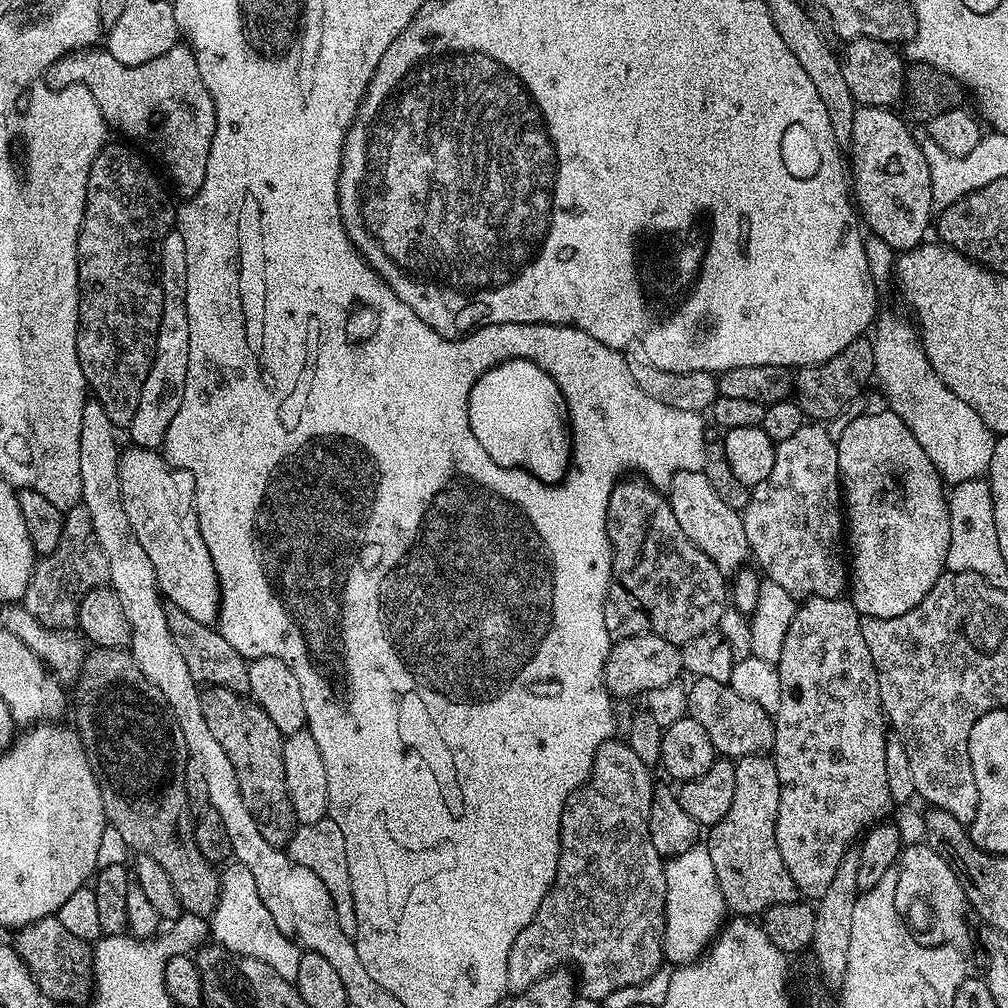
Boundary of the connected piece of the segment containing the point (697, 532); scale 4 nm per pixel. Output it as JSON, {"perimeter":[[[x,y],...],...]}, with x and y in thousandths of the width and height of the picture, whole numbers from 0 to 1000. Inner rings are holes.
{"perimeter":[[[677,466],[671,468],[661,485],[663,501],[669,506],[669,514],[673,514],[673,522],[681,529],[681,534],[688,538],[702,551],[704,558],[712,562],[712,565],[719,569],[730,569],[743,559],[744,549],[740,538],[738,514],[733,507],[720,502],[712,489],[704,482],[697,466]]]}

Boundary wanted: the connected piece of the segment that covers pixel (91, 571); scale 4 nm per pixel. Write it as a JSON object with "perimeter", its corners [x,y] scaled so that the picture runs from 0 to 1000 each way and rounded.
{"perimeter":[[[80,499],[72,500],[63,508],[62,534],[58,534],[58,542],[49,552],[37,555],[24,586],[22,601],[46,621],[71,625],[76,622],[79,594],[89,584],[106,579],[105,550],[101,550],[101,542],[97,542],[97,534],[93,532],[93,522],[89,522],[89,506],[85,506]]]}

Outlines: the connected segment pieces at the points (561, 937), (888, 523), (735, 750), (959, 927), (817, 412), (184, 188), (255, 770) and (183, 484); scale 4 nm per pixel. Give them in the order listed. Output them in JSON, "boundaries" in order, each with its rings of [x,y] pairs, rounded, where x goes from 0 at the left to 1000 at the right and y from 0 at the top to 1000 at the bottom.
{"boundaries":[[[[618,733],[601,734],[591,745],[587,769],[560,801],[552,873],[522,923],[518,923],[518,927],[510,931],[510,938],[506,938],[505,985],[525,980],[534,970],[557,958],[566,958],[573,965],[573,980],[578,991],[596,994],[609,986],[609,982],[650,969],[659,952],[659,896],[663,884],[660,854],[645,835],[643,813],[649,775],[643,766],[646,766],[644,759],[639,758]]],[[[884,407],[877,409],[861,409],[858,413],[849,413],[837,426],[833,433],[828,434],[831,446],[831,462],[833,463],[833,478],[835,481],[835,500],[839,505],[839,540],[845,543],[843,548],[843,594],[845,600],[853,606],[854,611],[866,611],[867,613],[891,613],[891,609],[899,609],[899,605],[907,605],[919,589],[931,577],[931,573],[938,566],[938,550],[942,542],[942,510],[940,509],[940,494],[938,491],[938,477],[929,469],[929,464],[919,454],[919,446],[911,442],[911,435],[891,415],[891,411]]],[[[690,673],[686,678],[682,680],[683,709],[699,722],[700,728],[704,728],[704,736],[715,751],[753,750],[765,743],[768,714],[763,703],[744,696],[744,692],[736,692],[732,685],[722,678],[708,677],[708,673]]],[[[920,835],[913,837],[898,836],[894,842],[893,852],[891,854],[891,875],[889,876],[889,899],[894,903],[900,903],[908,893],[917,892],[925,901],[925,917],[923,921],[915,926],[910,926],[910,933],[913,938],[923,939],[939,939],[948,940],[952,943],[959,943],[960,938],[966,935],[966,925],[962,923],[960,909],[962,902],[960,892],[957,890],[955,874],[949,871],[948,865],[938,855],[931,845],[923,840]]],[[[860,332],[852,333],[847,339],[843,339],[843,343],[839,343],[839,347],[831,347],[831,351],[827,351],[827,355],[823,355],[819,359],[814,361],[804,361],[800,365],[793,366],[788,373],[788,396],[791,401],[793,401],[794,406],[797,407],[799,414],[806,419],[822,419],[828,413],[833,413],[849,396],[853,393],[853,388],[860,383],[861,380],[866,380],[867,374],[869,372],[869,360],[867,359],[867,343],[865,342],[864,336]]],[[[176,42],[165,54],[157,54],[157,58],[137,65],[117,62],[102,47],[83,51],[72,50],[61,56],[52,63],[51,74],[56,74],[63,85],[85,85],[93,93],[93,101],[97,101],[97,109],[108,128],[116,127],[121,134],[128,135],[123,137],[132,144],[140,143],[135,145],[152,160],[163,163],[180,195],[194,194],[204,177],[204,157],[208,157],[208,141],[214,132],[214,110],[208,89],[204,89],[204,81],[196,73],[189,47]]],[[[206,681],[198,688],[200,709],[204,712],[204,720],[212,727],[212,732],[224,744],[224,750],[232,759],[236,768],[236,784],[240,788],[240,796],[252,808],[252,815],[256,815],[256,823],[260,823],[260,831],[275,839],[285,838],[296,820],[294,809],[288,800],[288,792],[284,784],[284,764],[282,763],[283,731],[268,714],[268,708],[260,704],[253,694],[245,689],[229,687],[227,683]]],[[[127,442],[117,455],[121,502],[145,554],[149,554],[149,562],[153,562],[162,594],[188,609],[188,613],[213,620],[218,610],[218,574],[194,520],[192,470],[174,464],[150,444]]]]}

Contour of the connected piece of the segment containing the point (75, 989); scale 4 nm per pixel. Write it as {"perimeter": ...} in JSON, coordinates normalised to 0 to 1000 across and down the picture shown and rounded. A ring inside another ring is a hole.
{"perimeter":[[[59,908],[47,909],[25,917],[15,926],[14,939],[30,962],[41,988],[60,996],[79,996],[93,983],[91,971],[91,941],[81,928],[69,924]]]}

